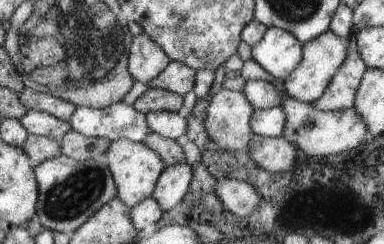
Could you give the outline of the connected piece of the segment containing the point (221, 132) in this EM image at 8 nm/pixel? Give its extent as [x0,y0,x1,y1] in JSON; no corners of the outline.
[206,88,255,155]

